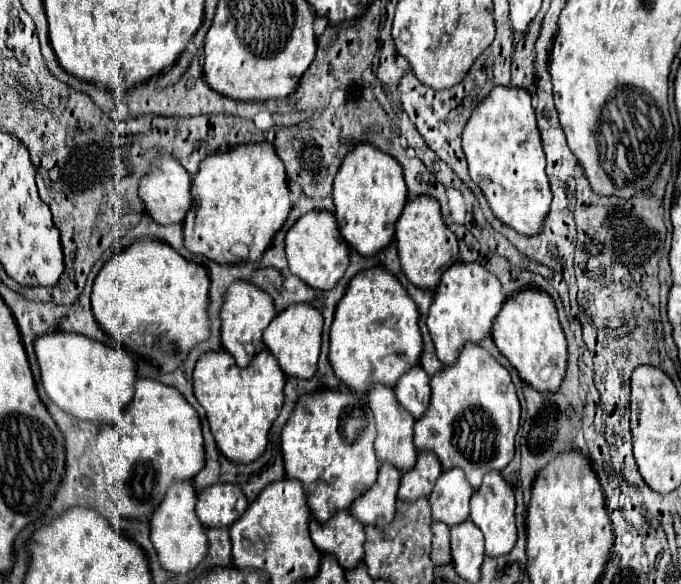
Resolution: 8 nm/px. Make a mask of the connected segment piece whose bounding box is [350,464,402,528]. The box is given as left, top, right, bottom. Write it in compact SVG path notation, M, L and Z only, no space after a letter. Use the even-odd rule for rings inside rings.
M380 464L380 470L378 470L378 478L376 482L372 484L372 488L368 492L364 492L362 496L358 496L358 500L354 500L354 504L350 506L350 512L366 526L366 524L372 524L372 526L378 526L378 528L384 528L386 524L390 524L390 520L394 518L394 504L396 504L396 492L398 492L398 480L400 480L402 472L390 464Z

